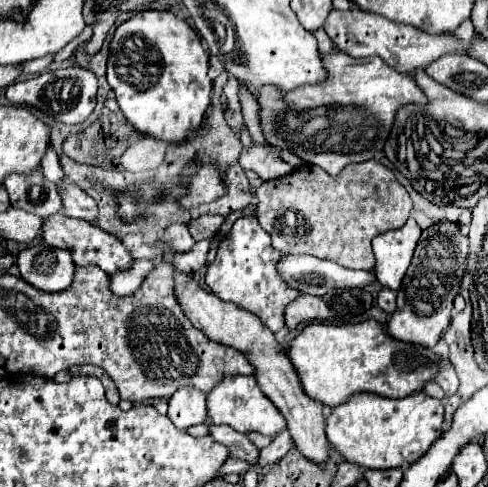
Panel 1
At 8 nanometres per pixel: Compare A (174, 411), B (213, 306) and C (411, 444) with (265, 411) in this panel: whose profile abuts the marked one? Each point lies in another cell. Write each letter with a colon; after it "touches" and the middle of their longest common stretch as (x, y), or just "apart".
A: touches (206, 407)
B: touches (270, 400)
C: apart

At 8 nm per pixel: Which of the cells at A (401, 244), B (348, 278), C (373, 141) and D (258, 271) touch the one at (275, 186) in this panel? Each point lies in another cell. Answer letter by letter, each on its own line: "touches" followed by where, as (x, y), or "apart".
A: touches (380, 234)
B: touches (330, 260)
C: touches (340, 170)
D: touches (269, 235)

